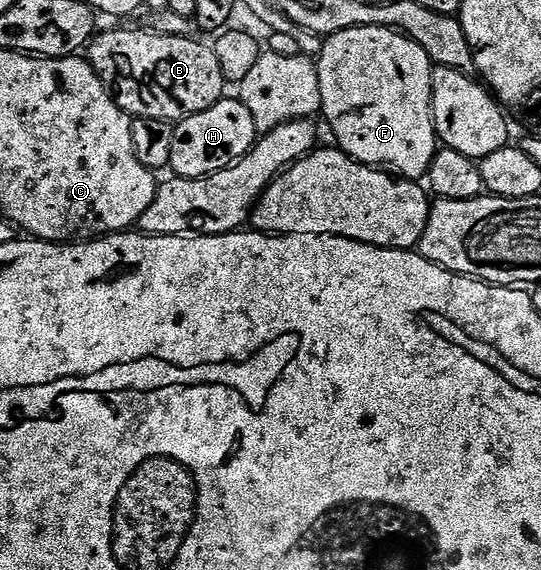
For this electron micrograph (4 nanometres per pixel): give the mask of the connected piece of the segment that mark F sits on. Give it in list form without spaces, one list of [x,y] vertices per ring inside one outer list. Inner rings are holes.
[[[355,26],[347,30],[341,30],[324,38],[321,51],[315,57],[317,67],[317,78],[319,79],[319,95],[321,96],[320,116],[325,116],[325,121],[329,124],[329,129],[333,132],[336,148],[348,157],[354,157],[361,165],[372,165],[374,167],[384,167],[394,174],[405,179],[421,179],[428,174],[433,156],[437,154],[439,148],[439,138],[433,126],[433,115],[431,106],[433,104],[433,71],[434,64],[429,60],[426,51],[417,42],[413,42],[405,34],[388,29],[383,26]]]

